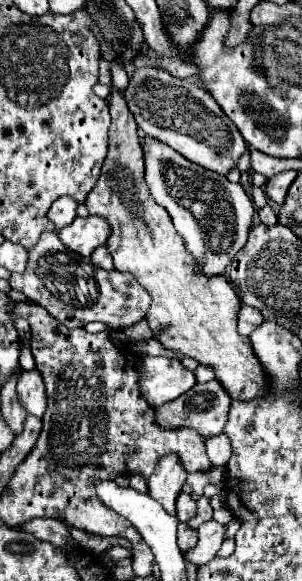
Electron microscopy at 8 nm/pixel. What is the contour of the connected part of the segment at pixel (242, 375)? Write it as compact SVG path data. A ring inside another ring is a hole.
M106 55L100 57L98 81L110 87L110 145L100 179L96 187L88 193L84 205L90 213L104 217L112 227L106 247L114 259L116 271L132 273L136 281L150 293L152 303L146 321L152 333L156 333L156 339L166 349L178 351L182 357L192 357L200 365L214 369L216 381L220 381L232 401L252 401L266 397L270 393L268 373L256 359L250 339L244 339L236 331L236 313L240 309L240 299L234 287L224 277L202 279L194 273L194 259L186 251L184 241L174 229L168 211L152 199L146 187L144 151L138 139L138 127L126 107L122 93L112 87Z

